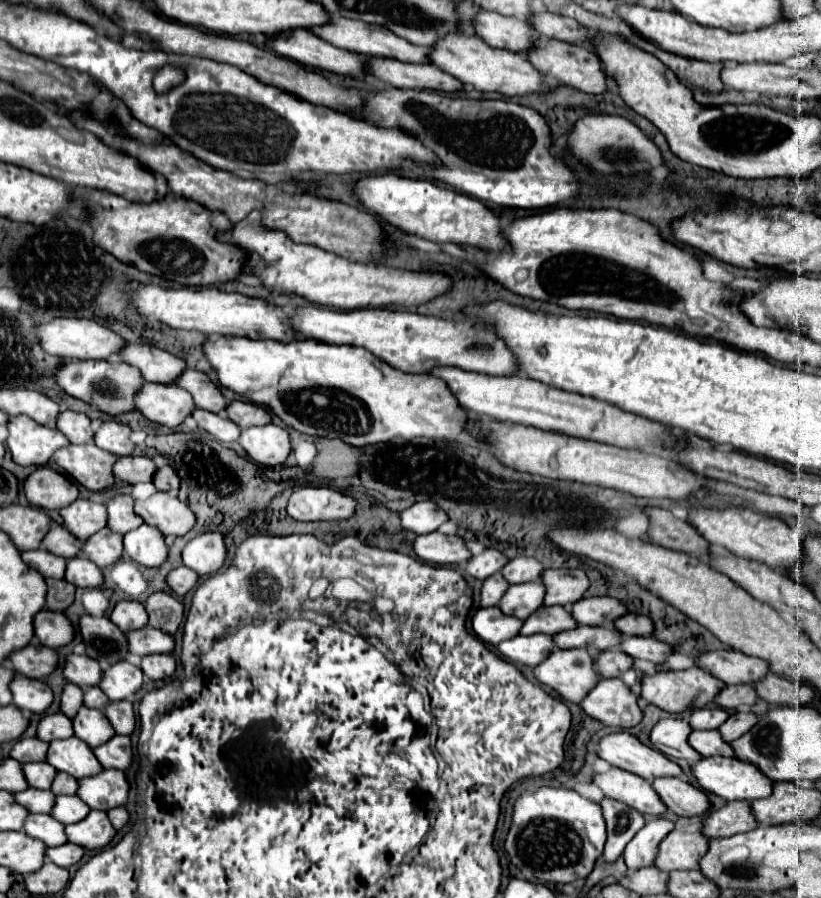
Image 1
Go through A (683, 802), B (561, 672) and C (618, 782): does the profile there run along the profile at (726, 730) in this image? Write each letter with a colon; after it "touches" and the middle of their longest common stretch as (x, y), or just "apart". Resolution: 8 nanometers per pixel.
A: apart
B: apart
C: apart

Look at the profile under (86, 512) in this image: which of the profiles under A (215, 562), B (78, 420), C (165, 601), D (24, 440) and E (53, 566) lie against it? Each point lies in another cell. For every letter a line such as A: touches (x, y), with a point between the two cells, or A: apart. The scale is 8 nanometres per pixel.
A: apart
B: apart
C: apart
D: apart
E: apart

